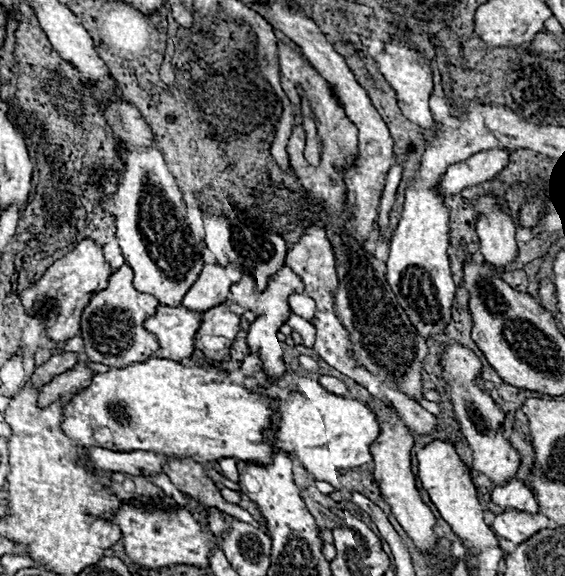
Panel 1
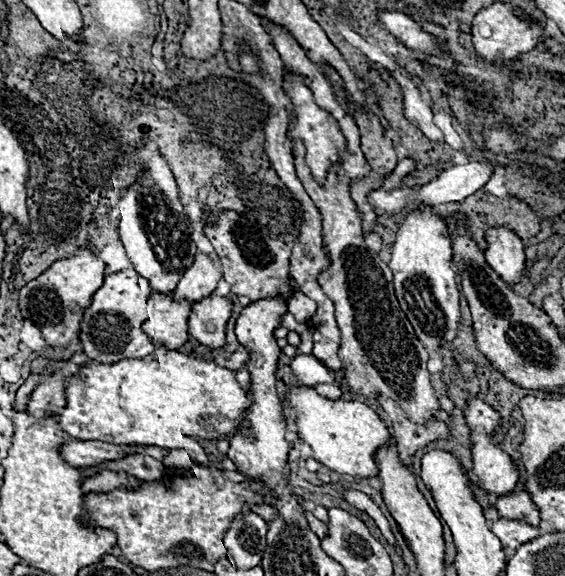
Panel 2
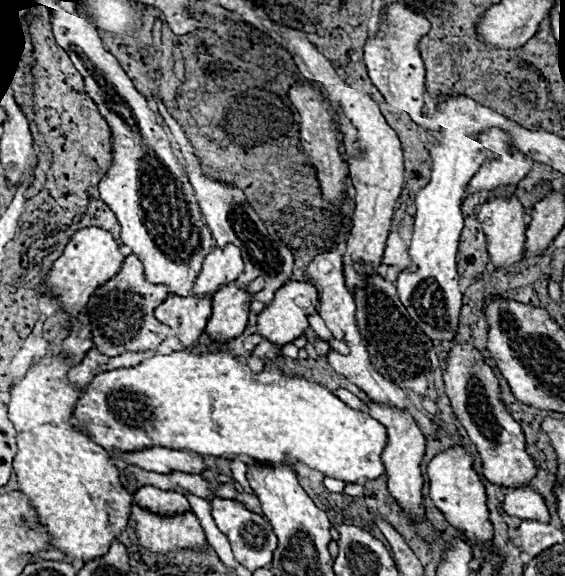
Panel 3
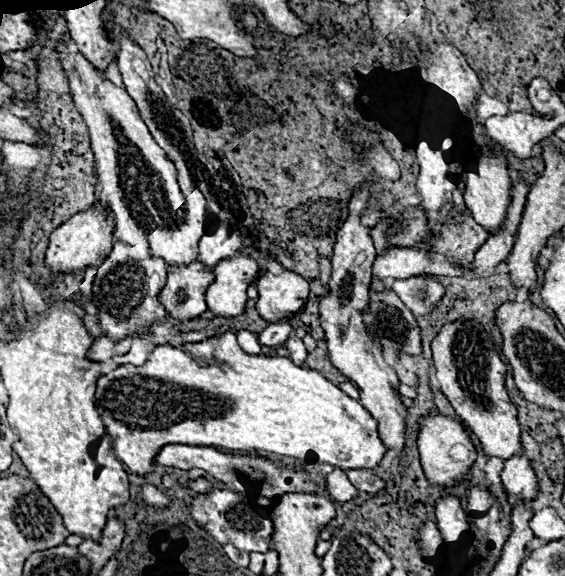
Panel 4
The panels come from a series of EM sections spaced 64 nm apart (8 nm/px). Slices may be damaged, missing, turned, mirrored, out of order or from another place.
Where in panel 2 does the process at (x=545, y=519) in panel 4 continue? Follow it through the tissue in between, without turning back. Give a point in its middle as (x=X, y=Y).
(x=514, y=534)

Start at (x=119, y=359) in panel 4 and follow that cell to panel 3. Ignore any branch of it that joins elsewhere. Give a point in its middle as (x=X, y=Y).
(x=127, y=360)

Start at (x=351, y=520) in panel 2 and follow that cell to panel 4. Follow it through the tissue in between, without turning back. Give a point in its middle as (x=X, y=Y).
(x=356, y=570)

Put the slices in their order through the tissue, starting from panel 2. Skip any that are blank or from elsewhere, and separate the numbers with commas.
2, 1, 3, 4

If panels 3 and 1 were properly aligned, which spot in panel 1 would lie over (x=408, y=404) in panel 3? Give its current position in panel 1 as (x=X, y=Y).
(x=394, y=389)

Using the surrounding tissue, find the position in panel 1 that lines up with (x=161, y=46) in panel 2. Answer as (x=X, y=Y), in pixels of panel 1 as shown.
(x=167, y=64)

